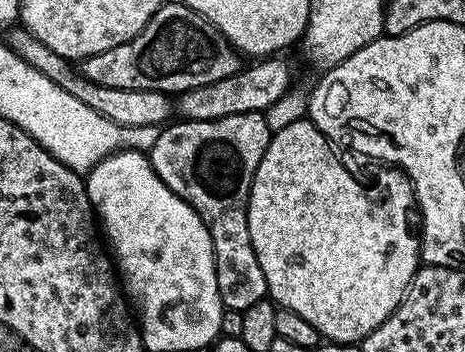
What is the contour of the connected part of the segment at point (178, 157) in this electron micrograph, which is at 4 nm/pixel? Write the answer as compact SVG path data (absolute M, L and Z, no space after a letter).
M246 112L238 116L226 116L222 120L176 120L161 129L154 148L150 151L154 172L206 224L210 232L210 240L216 257L216 279L218 280L218 296L225 310L245 310L250 304L258 304L268 298L266 276L262 276L262 264L258 264L258 256L254 252L254 244L250 240L248 227L248 197L254 180L254 172L270 144L274 131L267 126L264 114Z

